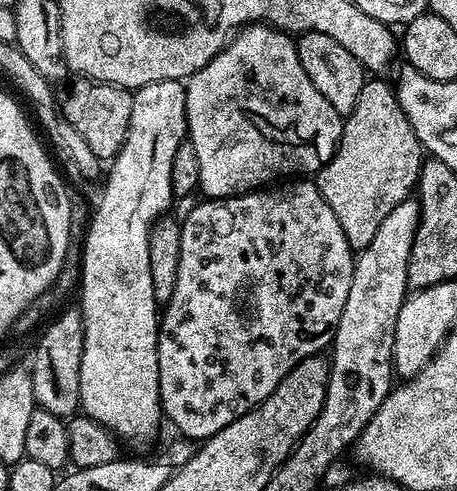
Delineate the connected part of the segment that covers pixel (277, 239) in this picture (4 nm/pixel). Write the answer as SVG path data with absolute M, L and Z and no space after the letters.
M309 179L282 182L277 186L245 192L242 196L206 198L186 217L181 217L180 264L176 266L176 286L172 290L172 298L161 309L158 326L158 389L163 417L171 420L187 440L201 442L215 436L224 430L224 426L236 422L236 418L248 414L260 402L267 400L279 382L304 358L325 353L334 343L334 328L340 322L344 301L348 298L348 286L352 286L356 256L348 238L344 238L344 230L340 230L340 222L336 222L336 214L332 214L332 206L324 202L317 183L310 181L309 184L306 180Z

